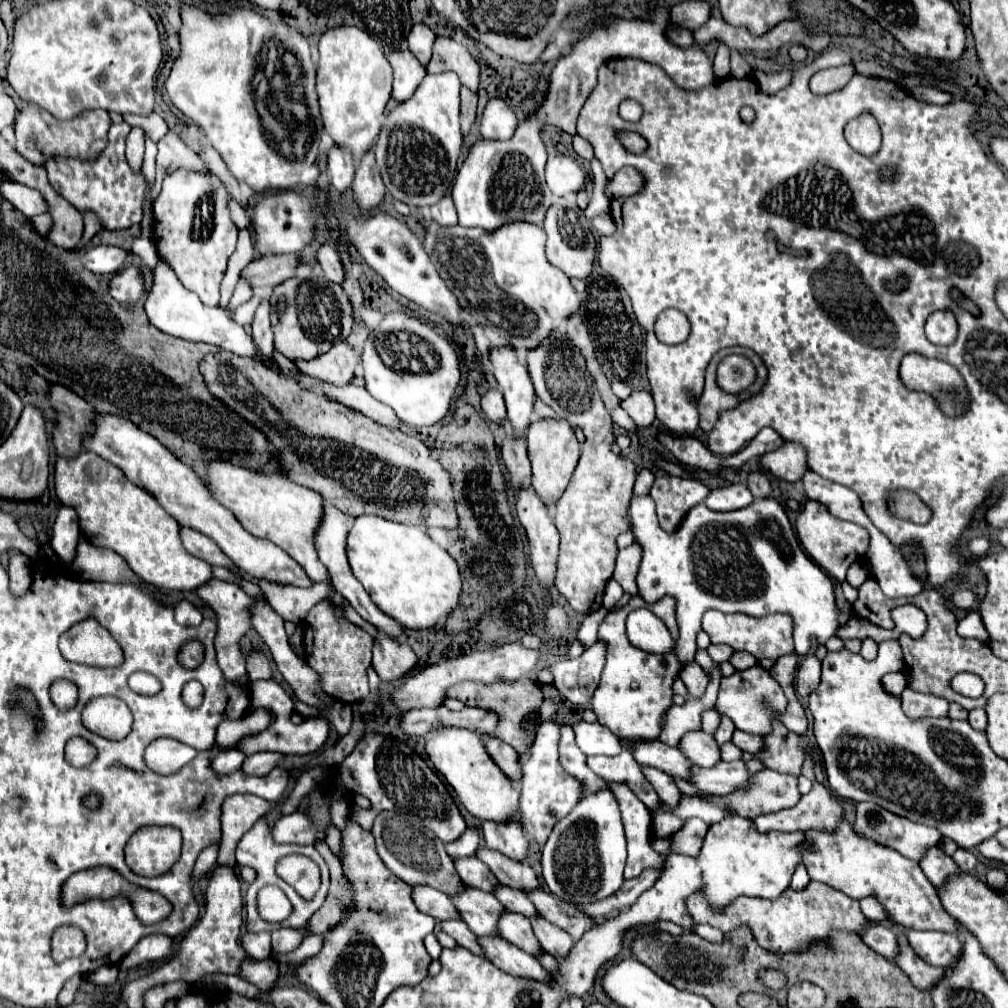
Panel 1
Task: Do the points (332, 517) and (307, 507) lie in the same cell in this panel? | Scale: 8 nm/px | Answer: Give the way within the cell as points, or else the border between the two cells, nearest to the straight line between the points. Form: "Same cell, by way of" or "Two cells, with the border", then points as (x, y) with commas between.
Two cells, with the border (324, 502), (323, 516), (321, 522), (319, 523), (319, 528), (315, 531), (314, 534), (314, 544), (319, 559), (327, 568), (331, 584)

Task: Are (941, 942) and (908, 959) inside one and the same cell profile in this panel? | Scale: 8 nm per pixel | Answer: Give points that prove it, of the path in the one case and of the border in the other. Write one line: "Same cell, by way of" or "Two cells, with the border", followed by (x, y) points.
Two cells, with the border (904, 932), (908, 937), (911, 947), (923, 961), (944, 970)

